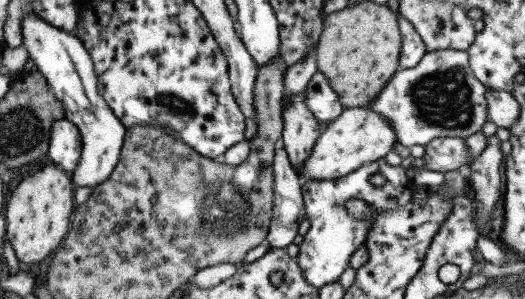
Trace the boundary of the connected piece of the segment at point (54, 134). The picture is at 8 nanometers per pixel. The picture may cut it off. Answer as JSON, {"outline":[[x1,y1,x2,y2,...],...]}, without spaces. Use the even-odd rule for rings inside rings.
{"outline":[[59,119,52,124,48,139,47,156,59,165,65,173,71,174,81,154,80,132,67,119]]}

